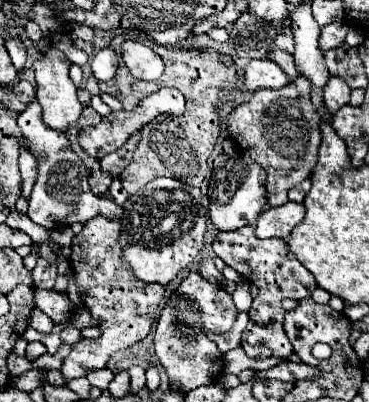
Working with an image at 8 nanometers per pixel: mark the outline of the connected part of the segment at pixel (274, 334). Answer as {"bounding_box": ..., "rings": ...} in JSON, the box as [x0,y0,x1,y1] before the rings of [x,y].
{"bounding_box":[242,310,294,360],"rings":[[[252,310],[250,326],[242,334],[242,348],[254,360],[270,358],[270,356],[288,360],[290,354],[294,352],[284,334],[284,328],[272,328],[272,326],[266,326],[266,322],[264,326],[256,324],[254,310]]]}

